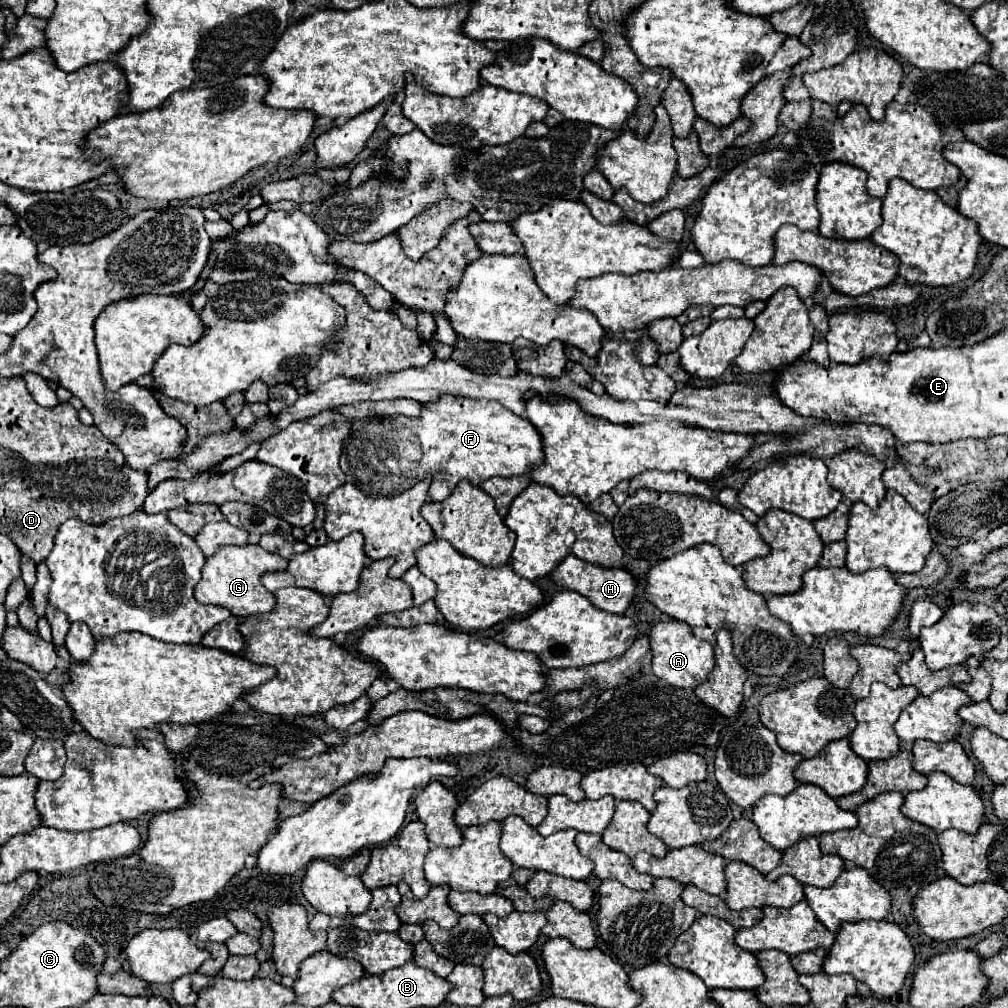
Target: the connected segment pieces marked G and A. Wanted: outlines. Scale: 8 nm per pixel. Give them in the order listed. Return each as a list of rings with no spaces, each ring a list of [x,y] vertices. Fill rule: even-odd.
[[[240,545],[240,547],[220,547],[216,555],[208,557],[202,567],[202,579],[194,587],[194,597],[202,605],[226,607],[234,617],[246,617],[256,613],[272,611],[274,597],[264,589],[260,577],[270,571],[284,571],[288,561],[276,553],[264,551],[260,545]]]
[[[658,621],[648,631],[652,649],[652,671],[658,679],[664,679],[672,687],[694,689],[704,683],[708,673],[714,669],[714,651],[708,641],[692,637],[692,631],[682,621]]]

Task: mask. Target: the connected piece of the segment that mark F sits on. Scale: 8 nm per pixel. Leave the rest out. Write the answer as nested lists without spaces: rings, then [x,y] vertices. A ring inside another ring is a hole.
[[[440,395],[436,403],[424,403],[418,417],[396,415],[396,417],[352,421],[352,431],[344,441],[344,451],[354,485],[358,485],[366,495],[384,495],[384,497],[398,495],[414,487],[414,483],[426,479],[426,475],[430,475],[432,483],[428,495],[432,501],[444,501],[454,491],[456,483],[462,479],[468,479],[472,485],[480,485],[482,481],[498,475],[512,477],[528,473],[528,469],[544,461],[542,437],[528,419],[514,415],[500,403],[482,399],[464,399],[460,395]]]

